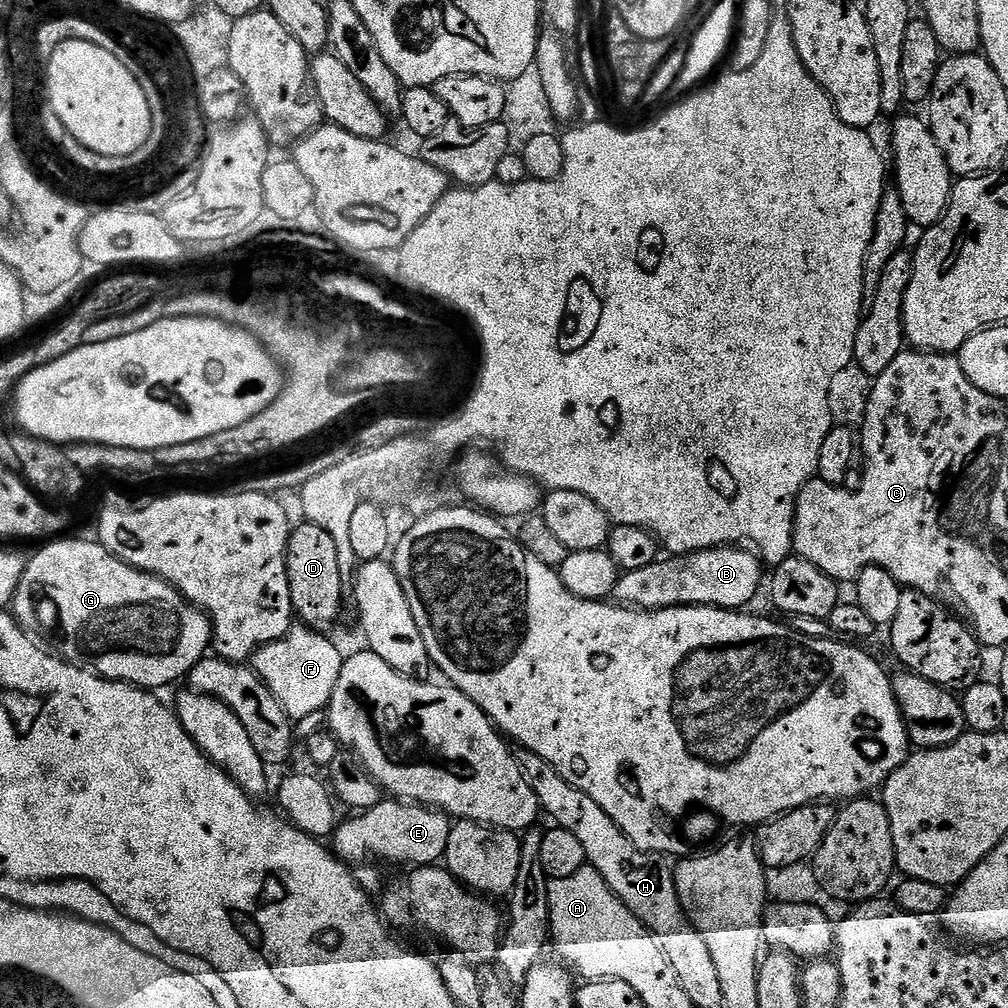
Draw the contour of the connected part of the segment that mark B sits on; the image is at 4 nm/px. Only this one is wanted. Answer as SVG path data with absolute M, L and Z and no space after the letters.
M744 546L707 548L701 552L687 552L685 556L672 554L657 559L650 566L623 573L615 584L612 596L623 607L639 611L683 608L694 604L740 610L743 604L755 598L760 588L760 579L766 576L763 570L759 555Z

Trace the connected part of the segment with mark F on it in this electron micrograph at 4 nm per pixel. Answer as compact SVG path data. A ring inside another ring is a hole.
M294 626L282 638L258 649L250 661L252 671L257 672L270 694L274 694L280 703L281 710L293 722L307 721L315 712L324 712L332 701L332 691L338 674L342 674L346 656L328 639L332 638L312 628Z

